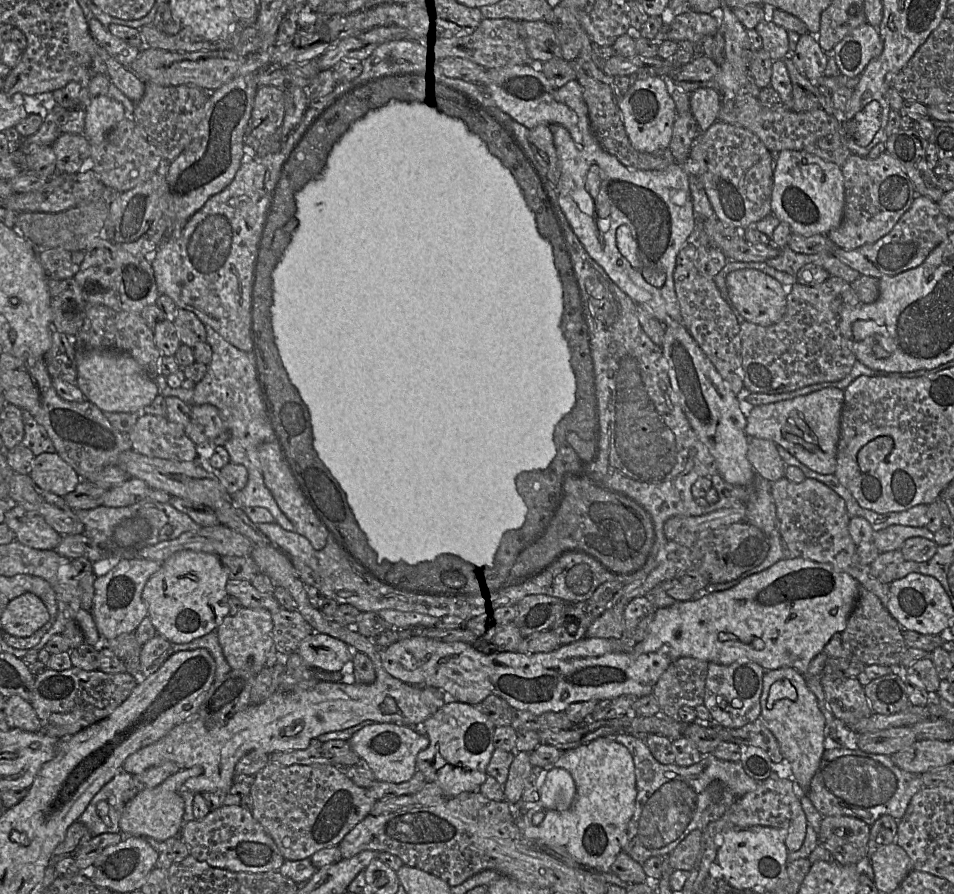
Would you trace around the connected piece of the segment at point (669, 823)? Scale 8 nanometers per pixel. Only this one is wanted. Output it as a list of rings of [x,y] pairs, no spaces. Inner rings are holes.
[[[623,733],[607,737],[624,745],[633,758],[637,796],[623,851],[640,864],[653,856],[668,857],[690,832],[704,830],[737,799],[759,786],[759,782],[745,773],[740,761],[723,761],[710,753],[702,755],[700,762],[687,767],[675,763],[661,764],[654,758],[643,737]],[[712,781],[720,781],[723,785],[720,802],[713,801],[708,793]]]

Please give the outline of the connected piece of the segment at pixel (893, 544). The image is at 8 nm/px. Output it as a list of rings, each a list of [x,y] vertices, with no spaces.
[[[891,525],[879,531],[874,531],[873,543],[879,552],[899,550],[903,543],[912,537],[923,537],[934,541],[934,533],[926,527],[911,527]]]

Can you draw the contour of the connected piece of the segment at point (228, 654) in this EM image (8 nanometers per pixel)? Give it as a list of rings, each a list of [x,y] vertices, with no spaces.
[[[243,607],[235,616],[227,615],[217,628],[219,644],[231,669],[258,674],[274,648],[272,613],[264,608]]]

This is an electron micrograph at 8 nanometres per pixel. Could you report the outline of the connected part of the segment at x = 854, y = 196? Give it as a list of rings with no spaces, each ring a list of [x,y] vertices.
[[[888,153],[874,160],[851,154],[841,170],[845,189],[843,218],[840,225],[827,234],[838,248],[854,250],[877,242],[893,229],[919,195],[900,162]]]

